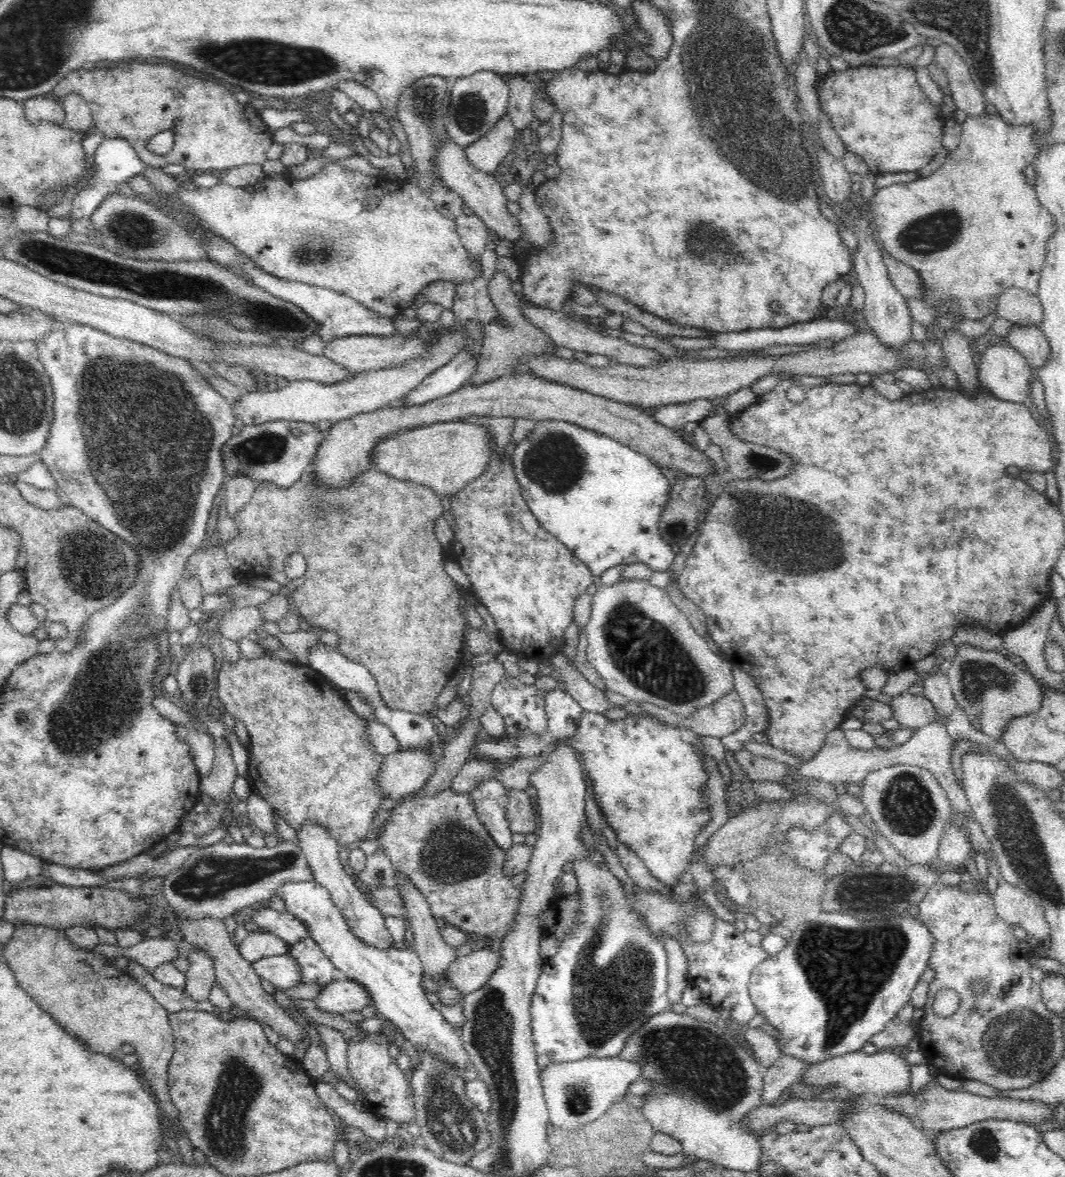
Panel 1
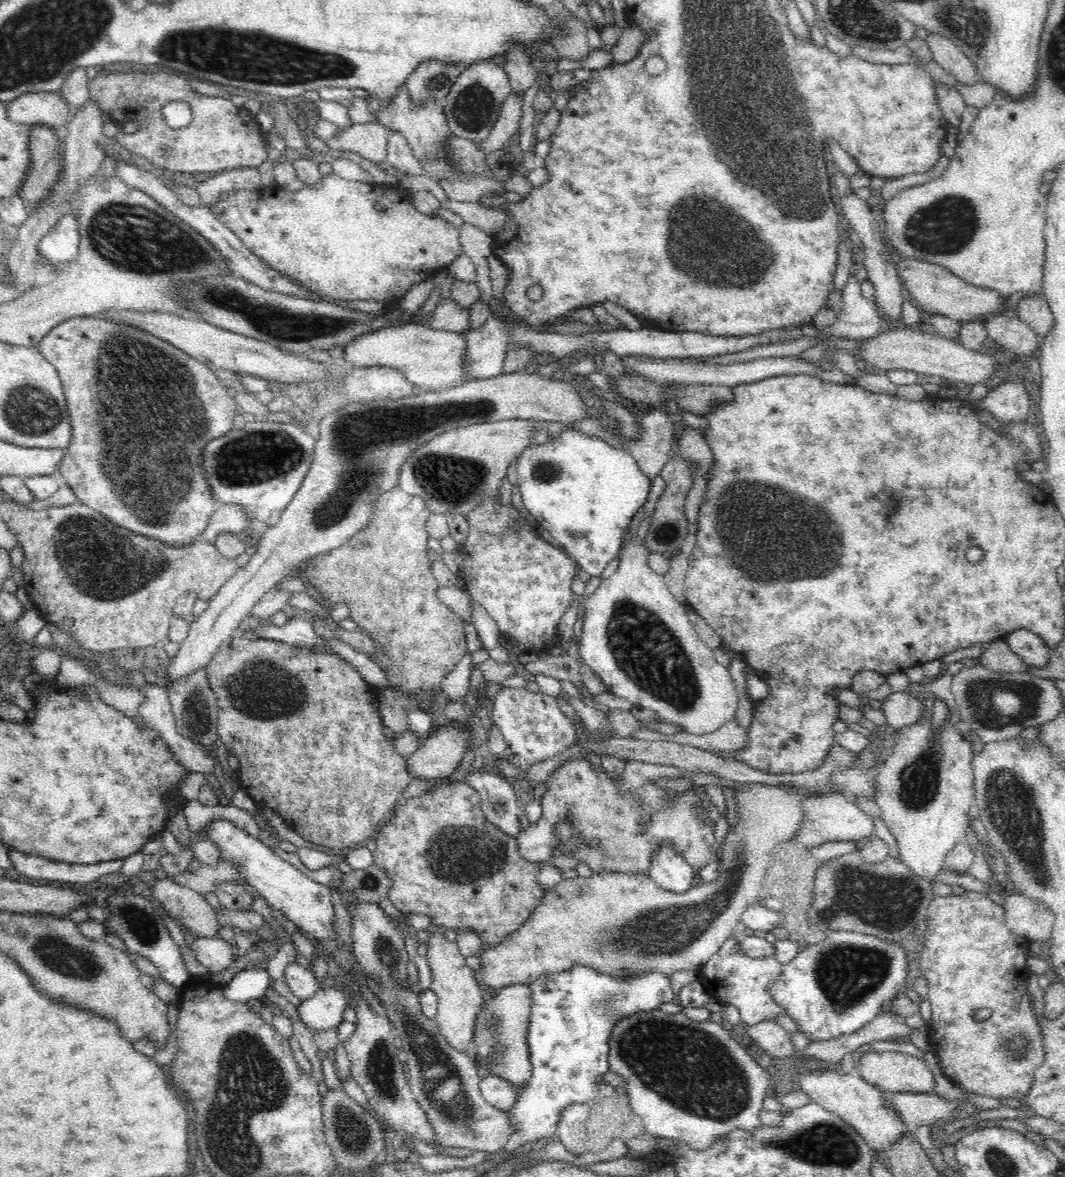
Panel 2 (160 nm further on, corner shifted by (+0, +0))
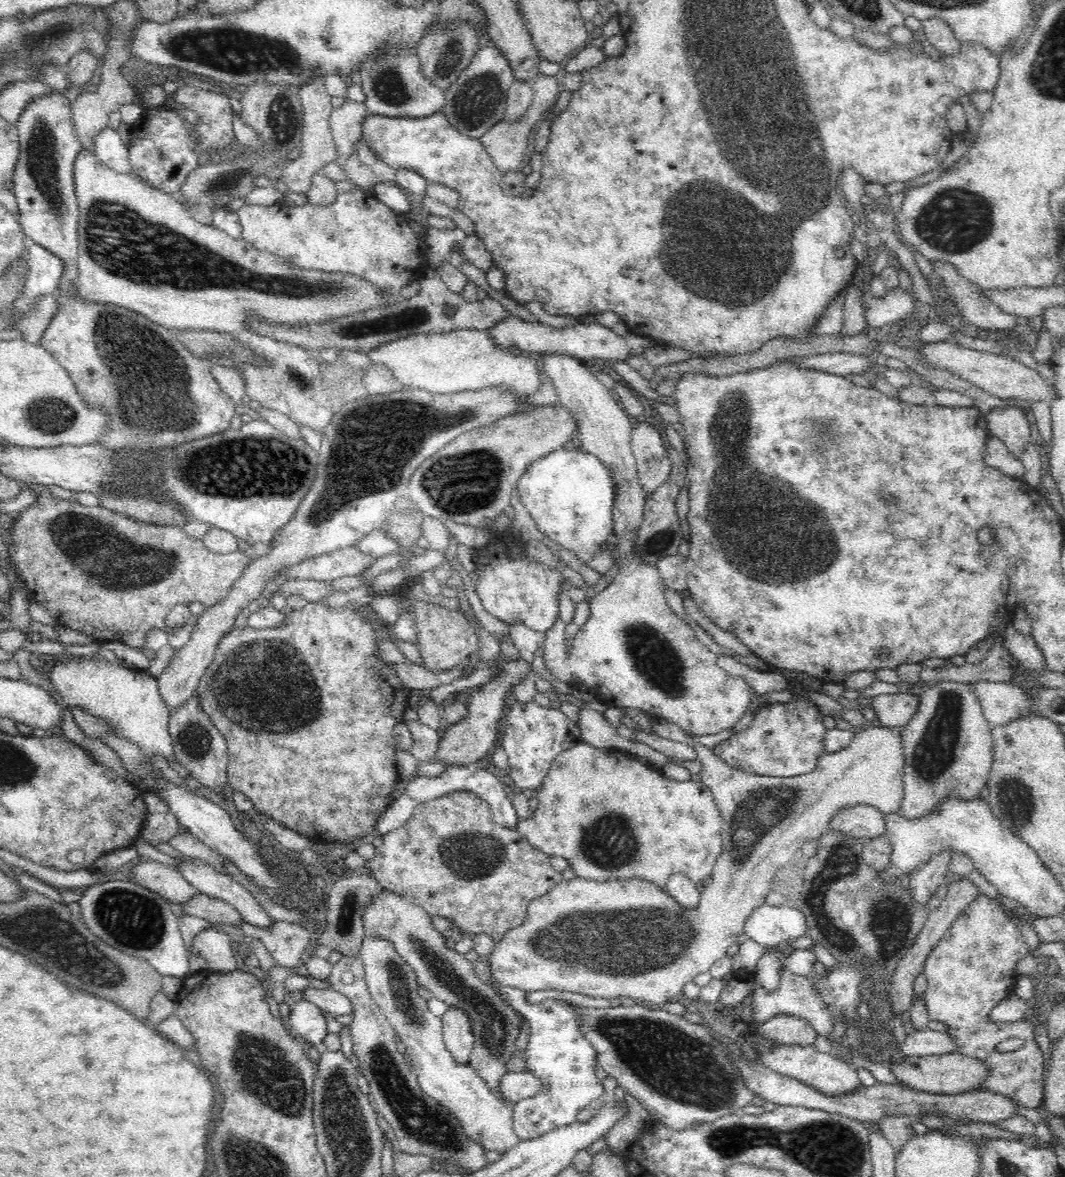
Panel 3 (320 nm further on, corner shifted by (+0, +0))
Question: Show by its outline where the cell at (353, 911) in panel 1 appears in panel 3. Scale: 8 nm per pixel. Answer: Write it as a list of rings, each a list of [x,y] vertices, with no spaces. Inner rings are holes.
[[[365,936],[359,953],[368,990],[404,1043],[406,1057],[422,1091],[448,1107],[460,1121],[462,1132],[487,1151],[496,1150],[502,1155],[514,1148],[521,1140],[512,1127],[513,1108],[499,1100],[471,1064],[454,1061],[443,1039],[441,1019],[428,1009],[427,1000],[418,994],[417,974],[402,960],[393,943],[382,936]]]

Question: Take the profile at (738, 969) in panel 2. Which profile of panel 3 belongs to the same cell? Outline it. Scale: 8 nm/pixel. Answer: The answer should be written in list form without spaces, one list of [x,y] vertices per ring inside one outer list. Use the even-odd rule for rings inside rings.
[[[782,966],[782,976],[780,976],[780,986],[774,992],[768,992],[763,986],[756,982],[755,989],[748,995],[751,1004],[750,1015],[755,1019],[753,1022],[768,1022],[778,1015],[790,1014],[806,1019],[812,1028],[820,1036],[830,1036],[834,1030],[834,1011],[820,999],[816,985],[810,977],[798,976]]]

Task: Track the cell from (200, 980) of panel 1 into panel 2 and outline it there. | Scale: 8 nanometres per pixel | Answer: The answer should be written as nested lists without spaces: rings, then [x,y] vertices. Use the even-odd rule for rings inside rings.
[[[198,937],[190,947],[196,960],[211,972],[222,972],[235,960],[232,945],[220,937]]]

